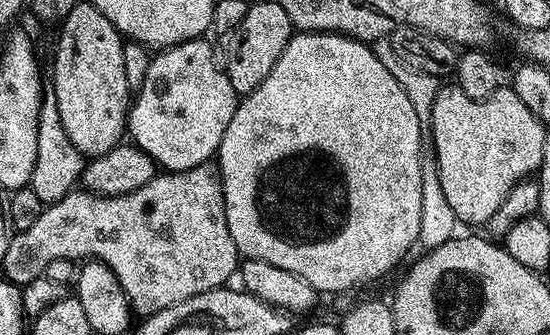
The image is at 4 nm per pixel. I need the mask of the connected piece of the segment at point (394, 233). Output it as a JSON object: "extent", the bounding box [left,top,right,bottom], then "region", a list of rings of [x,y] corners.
{"extent":[216,33,424,295],"region":[[[295,33],[280,60],[276,60],[276,68],[268,72],[268,80],[239,101],[224,132],[224,140],[218,145],[216,169],[222,179],[228,232],[232,232],[239,255],[243,259],[255,258],[276,264],[276,268],[288,268],[288,272],[296,272],[296,276],[308,280],[308,284],[323,295],[354,290],[357,286],[366,286],[384,277],[410,249],[415,249],[418,241],[422,191],[420,160],[424,149],[422,134],[424,127],[420,124],[420,116],[416,116],[416,108],[412,108],[412,100],[408,100],[404,88],[396,84],[396,76],[392,76],[392,72],[376,60],[373,49],[367,43],[345,38],[343,34]]]}

